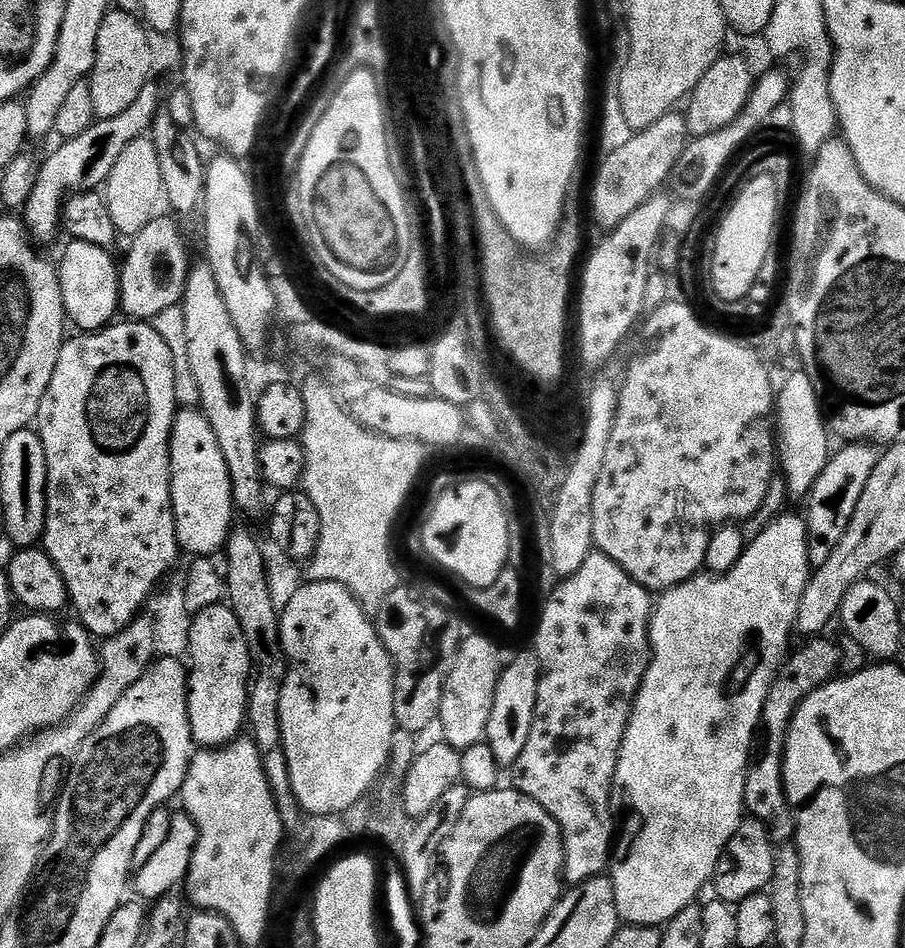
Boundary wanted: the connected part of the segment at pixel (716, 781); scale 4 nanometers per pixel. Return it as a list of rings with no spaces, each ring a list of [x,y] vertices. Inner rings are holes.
[[[788,514],[778,515],[768,528],[758,535],[758,538],[746,545],[742,558],[738,558],[738,562],[723,574],[697,574],[685,584],[678,585],[677,588],[669,588],[667,592],[663,593],[655,601],[648,626],[648,642],[650,645],[651,656],[644,669],[644,677],[640,680],[640,689],[636,692],[636,701],[632,704],[632,717],[628,720],[626,726],[626,734],[622,738],[622,746],[618,754],[618,766],[616,773],[612,779],[612,786],[615,795],[624,803],[624,808],[628,811],[628,817],[624,820],[624,833],[619,833],[618,839],[614,844],[614,851],[610,856],[610,879],[614,886],[614,902],[618,906],[618,914],[621,921],[625,925],[635,926],[638,928],[660,928],[668,924],[677,916],[682,910],[686,910],[686,906],[697,903],[701,898],[700,891],[704,887],[713,883],[716,868],[720,865],[721,858],[724,857],[724,848],[730,842],[730,838],[734,838],[734,834],[738,830],[738,826],[744,823],[746,819],[746,809],[744,807],[744,783],[746,782],[746,770],[748,769],[748,754],[752,751],[752,741],[756,739],[756,729],[760,727],[760,719],[762,718],[762,706],[766,706],[766,698],[770,694],[772,684],[776,681],[776,676],[780,673],[780,667],[784,665],[786,657],[789,655],[790,647],[788,648],[788,639],[794,636],[794,629],[796,626],[796,619],[798,618],[798,602],[802,602],[802,590],[806,590],[808,585],[808,577],[810,575],[810,565],[808,563],[808,522],[803,515],[788,516]]]

